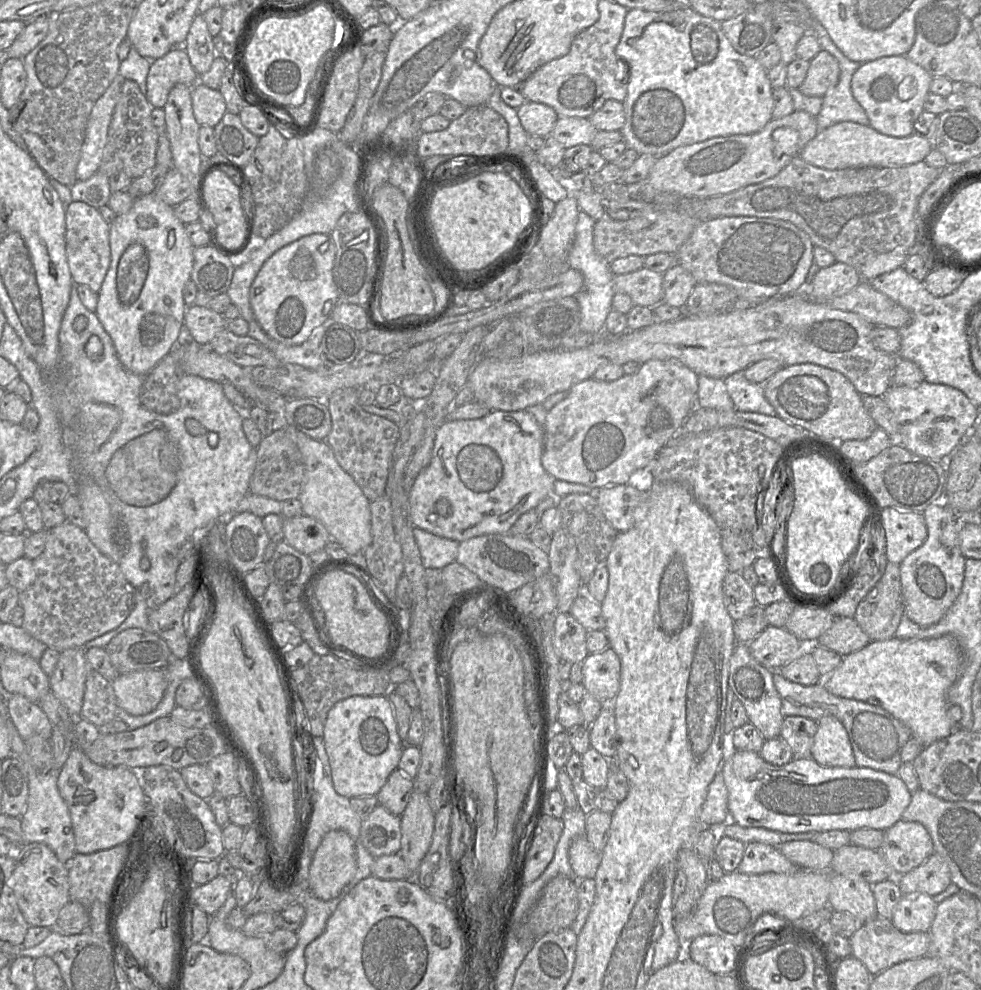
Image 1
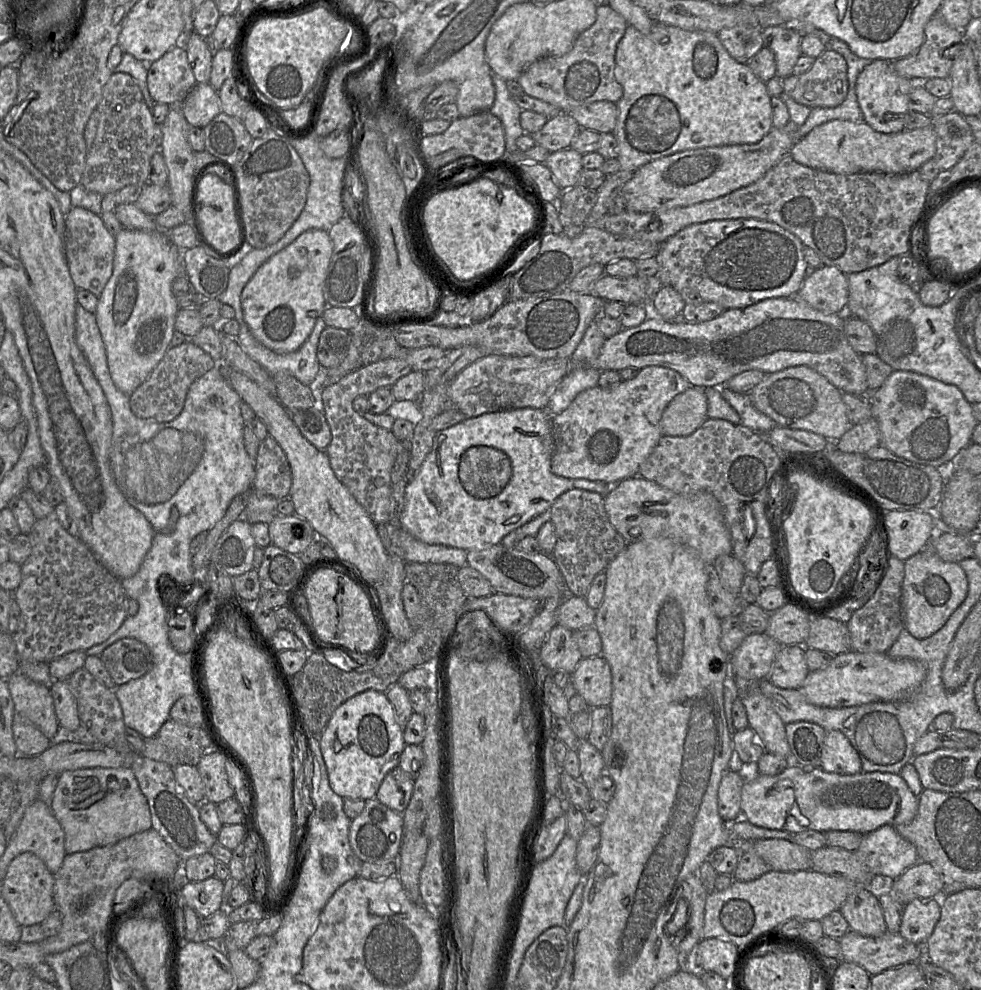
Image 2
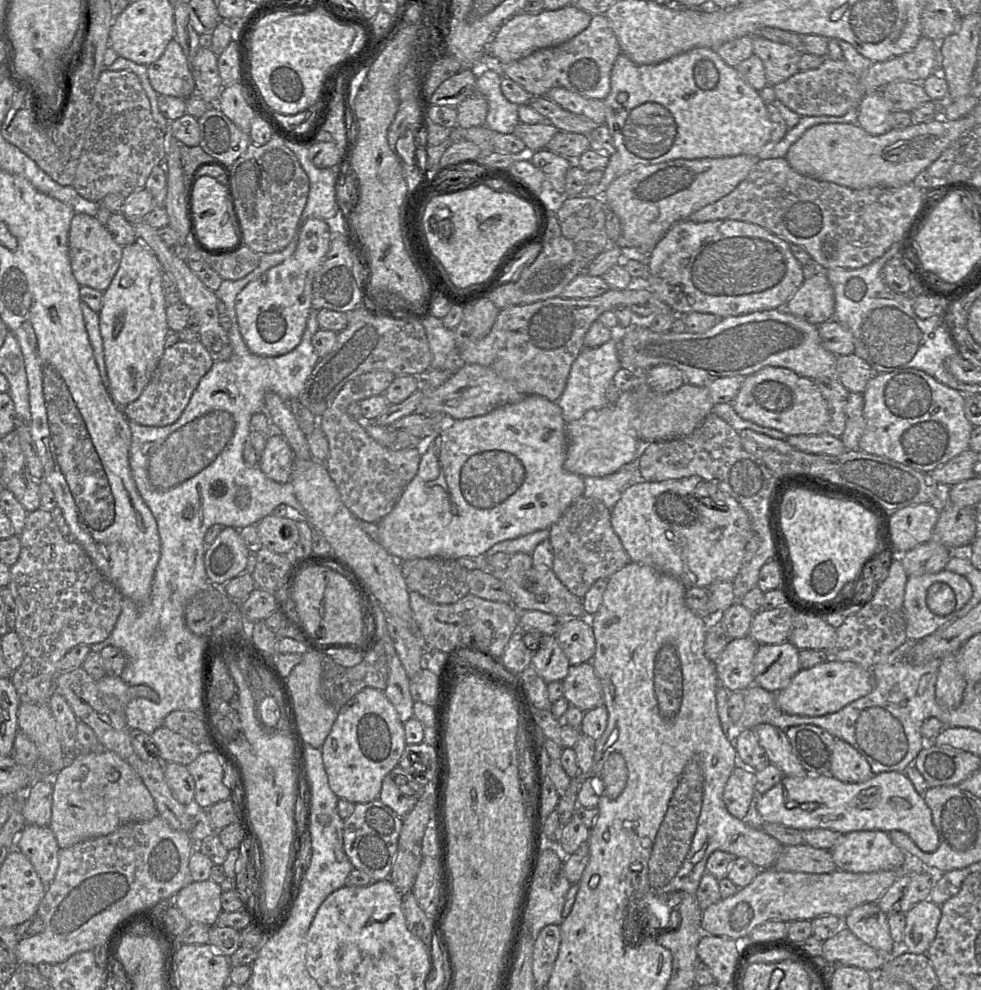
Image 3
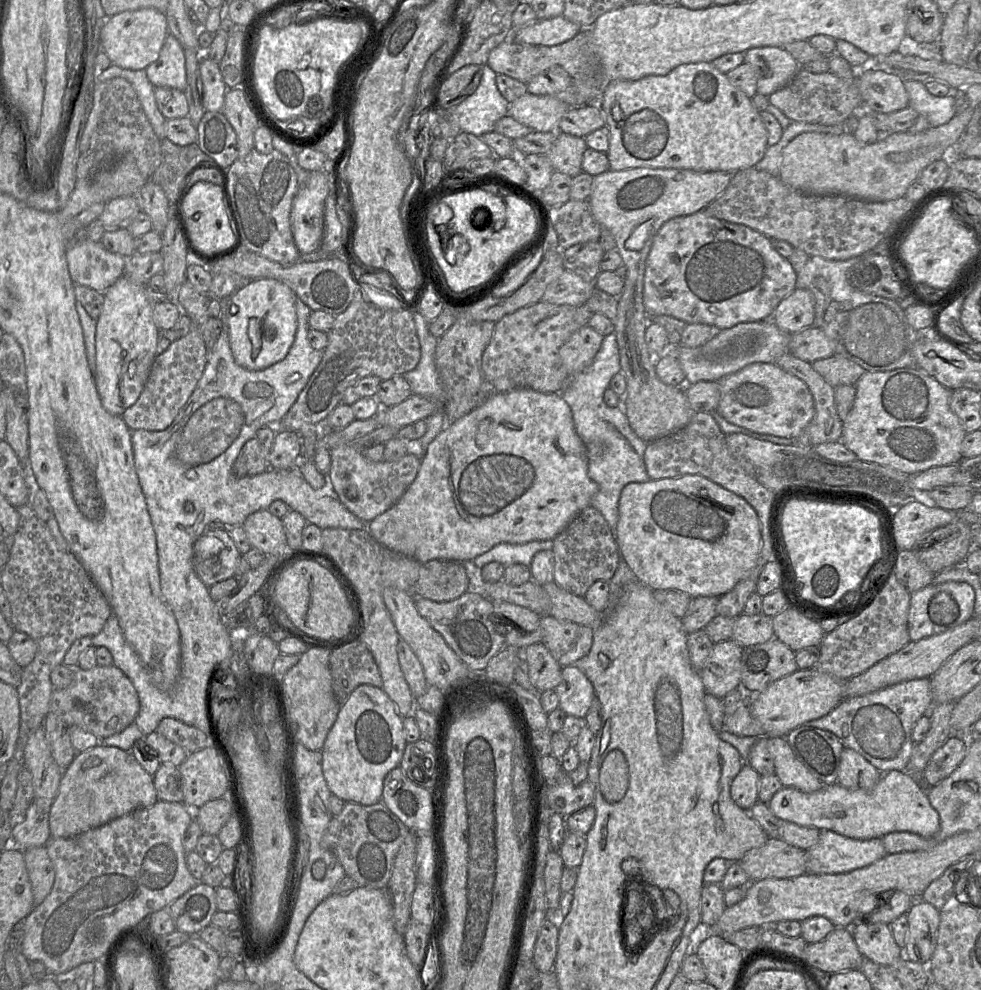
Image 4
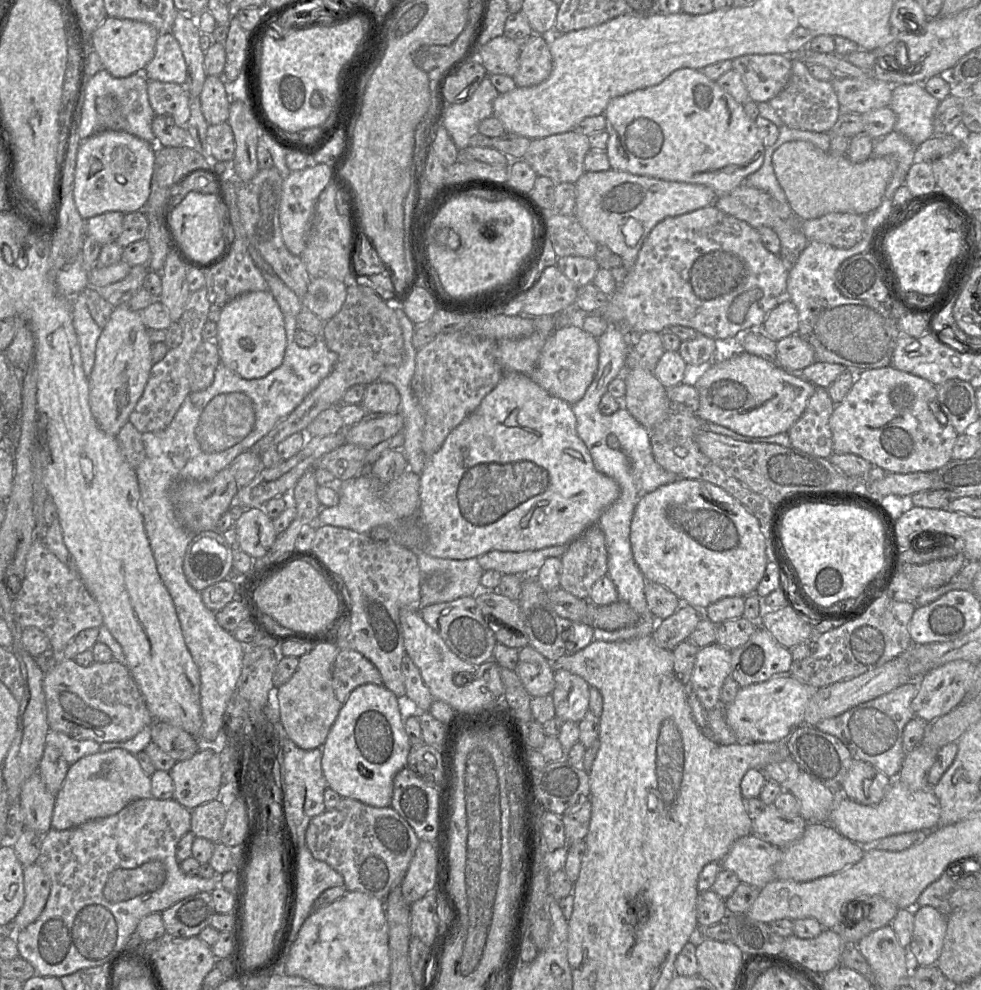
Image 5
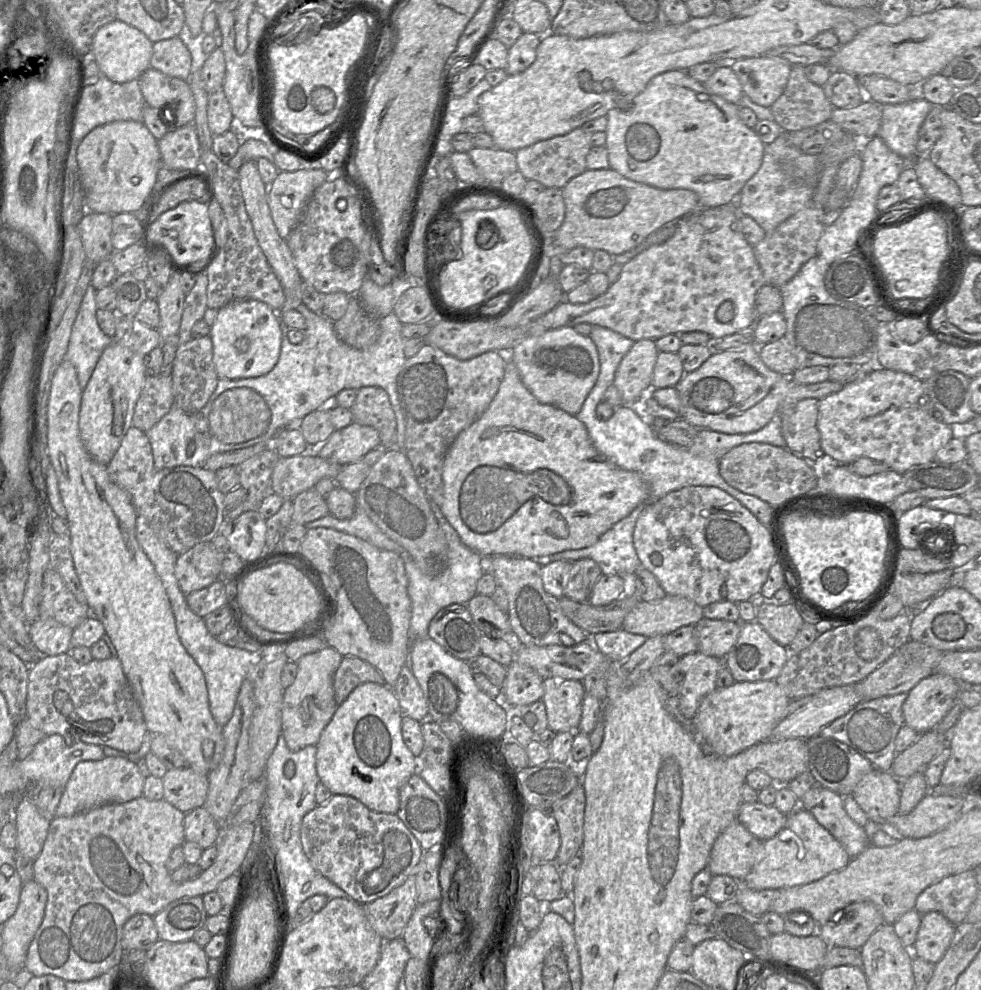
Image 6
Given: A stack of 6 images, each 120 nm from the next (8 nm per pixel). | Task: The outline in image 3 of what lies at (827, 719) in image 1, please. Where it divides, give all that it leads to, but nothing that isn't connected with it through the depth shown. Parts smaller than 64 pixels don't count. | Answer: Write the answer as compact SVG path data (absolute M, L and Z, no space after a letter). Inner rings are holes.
M835 739L830 775L845 783L864 782L874 774L867 760L849 743Z

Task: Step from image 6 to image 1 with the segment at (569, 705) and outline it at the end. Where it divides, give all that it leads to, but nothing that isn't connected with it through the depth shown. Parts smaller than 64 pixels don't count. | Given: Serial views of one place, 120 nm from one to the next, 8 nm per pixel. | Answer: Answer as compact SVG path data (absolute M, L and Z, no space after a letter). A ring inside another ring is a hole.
M608 647L602 652L589 653L583 661L583 685L603 705L611 705L620 689L621 662Z

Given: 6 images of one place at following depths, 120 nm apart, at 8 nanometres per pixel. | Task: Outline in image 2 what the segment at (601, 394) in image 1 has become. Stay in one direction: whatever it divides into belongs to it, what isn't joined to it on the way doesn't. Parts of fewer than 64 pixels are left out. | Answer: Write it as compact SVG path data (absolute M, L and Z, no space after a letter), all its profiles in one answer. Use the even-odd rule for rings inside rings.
M647 366L639 370L637 376L631 380L620 382L613 389L603 389L599 385L579 393L573 402L563 412L552 415L553 435L555 449L551 459L551 471L557 476L569 479L587 479L591 481L604 481L609 484L617 484L622 480L638 476L639 468L648 458L653 449L663 436L660 430L660 420L667 405L680 393L690 387L689 382L677 371L661 366Z

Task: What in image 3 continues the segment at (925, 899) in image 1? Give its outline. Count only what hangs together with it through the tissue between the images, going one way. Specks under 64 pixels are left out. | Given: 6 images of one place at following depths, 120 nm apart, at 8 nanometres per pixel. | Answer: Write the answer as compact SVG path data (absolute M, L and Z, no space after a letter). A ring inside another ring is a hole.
M929 899L911 907L906 913L906 923L900 950L924 954L933 942L941 918L941 908Z

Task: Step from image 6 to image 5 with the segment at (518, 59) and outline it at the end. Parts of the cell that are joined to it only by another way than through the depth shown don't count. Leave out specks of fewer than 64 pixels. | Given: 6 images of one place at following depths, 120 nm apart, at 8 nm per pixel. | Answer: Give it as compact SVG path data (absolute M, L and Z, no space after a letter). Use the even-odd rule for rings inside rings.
M532 34L522 42L519 69L513 79L517 87L531 87L545 81L553 69L549 36Z

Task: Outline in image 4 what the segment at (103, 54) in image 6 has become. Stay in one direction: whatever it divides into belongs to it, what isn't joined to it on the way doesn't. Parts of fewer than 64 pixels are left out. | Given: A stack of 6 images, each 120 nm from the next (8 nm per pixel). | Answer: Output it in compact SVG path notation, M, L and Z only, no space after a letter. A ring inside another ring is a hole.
M155 8L127 10L107 17L101 32L100 45L111 65L124 69L146 69L157 60L163 43L169 34L165 13Z

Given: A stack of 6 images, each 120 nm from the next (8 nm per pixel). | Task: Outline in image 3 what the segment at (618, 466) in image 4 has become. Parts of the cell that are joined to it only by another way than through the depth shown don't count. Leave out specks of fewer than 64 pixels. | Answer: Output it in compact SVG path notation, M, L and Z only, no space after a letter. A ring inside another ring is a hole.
M618 335L596 348L584 347L572 364L565 389L557 400L566 423L580 419L588 410L599 409L608 402L605 391L621 369L618 357ZM638 459L622 466L618 471L603 477L584 477L584 496L601 501L611 510L622 493L630 485L642 481L639 474Z

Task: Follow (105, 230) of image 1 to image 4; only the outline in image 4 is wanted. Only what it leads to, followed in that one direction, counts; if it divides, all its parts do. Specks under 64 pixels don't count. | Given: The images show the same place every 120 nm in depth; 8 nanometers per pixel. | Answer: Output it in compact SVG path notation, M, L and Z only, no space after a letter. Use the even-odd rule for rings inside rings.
M89 238L68 245L66 259L75 284L105 292L124 274L126 257Z

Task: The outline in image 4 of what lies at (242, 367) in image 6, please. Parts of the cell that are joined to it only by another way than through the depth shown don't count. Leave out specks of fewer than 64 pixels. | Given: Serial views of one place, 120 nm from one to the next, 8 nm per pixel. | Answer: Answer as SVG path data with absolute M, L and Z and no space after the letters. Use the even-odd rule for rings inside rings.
M273 278L253 279L230 295L229 341L237 364L248 370L262 370L283 360L297 330L295 292Z

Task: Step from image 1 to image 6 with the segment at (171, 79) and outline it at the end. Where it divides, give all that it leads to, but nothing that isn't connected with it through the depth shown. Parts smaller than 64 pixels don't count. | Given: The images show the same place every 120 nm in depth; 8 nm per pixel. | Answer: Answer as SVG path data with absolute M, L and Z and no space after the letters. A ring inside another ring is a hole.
M180 37L153 43L150 67L170 77L186 80L190 74L191 54Z

